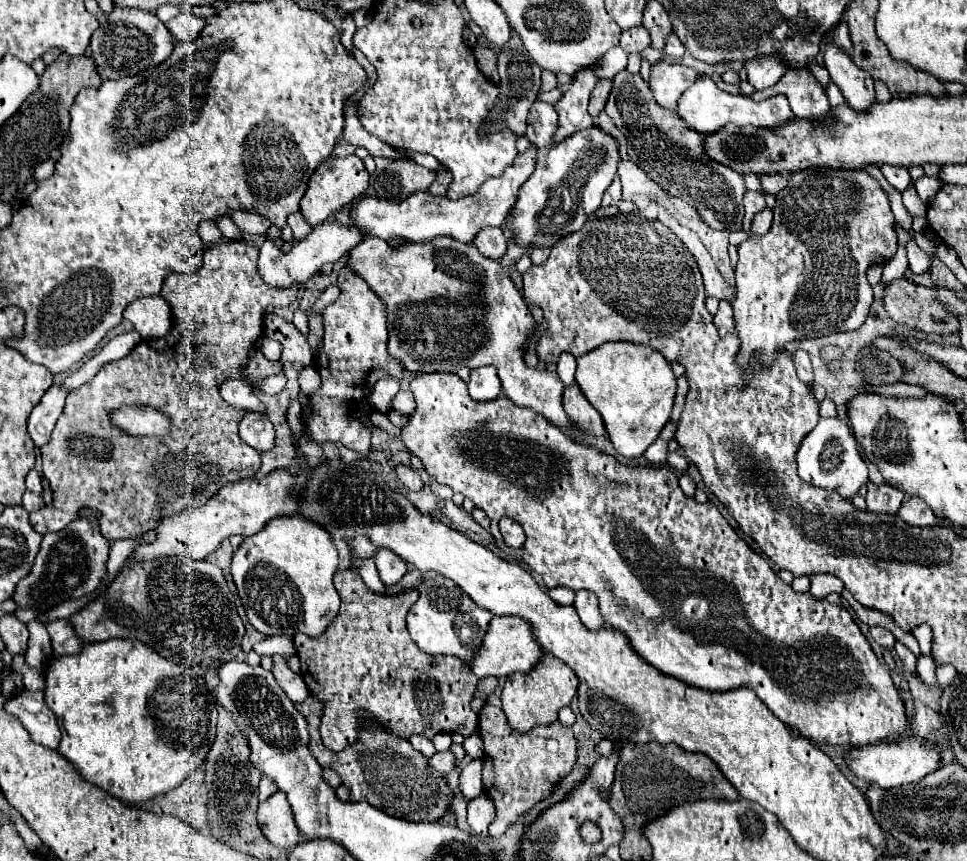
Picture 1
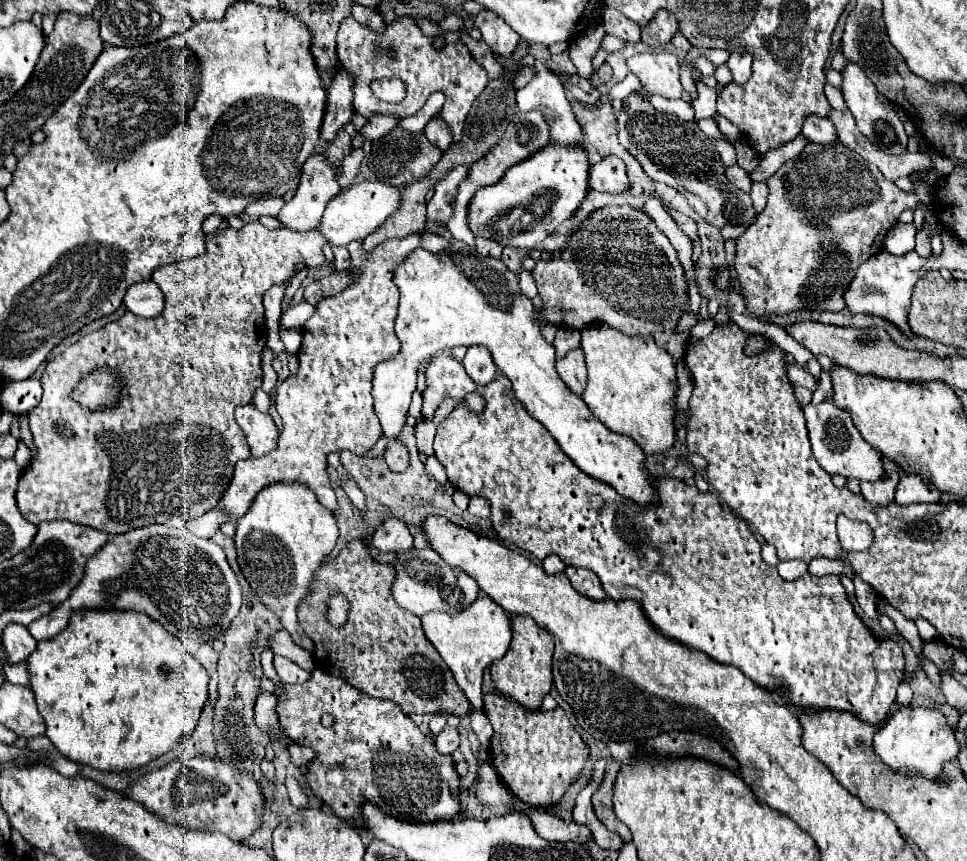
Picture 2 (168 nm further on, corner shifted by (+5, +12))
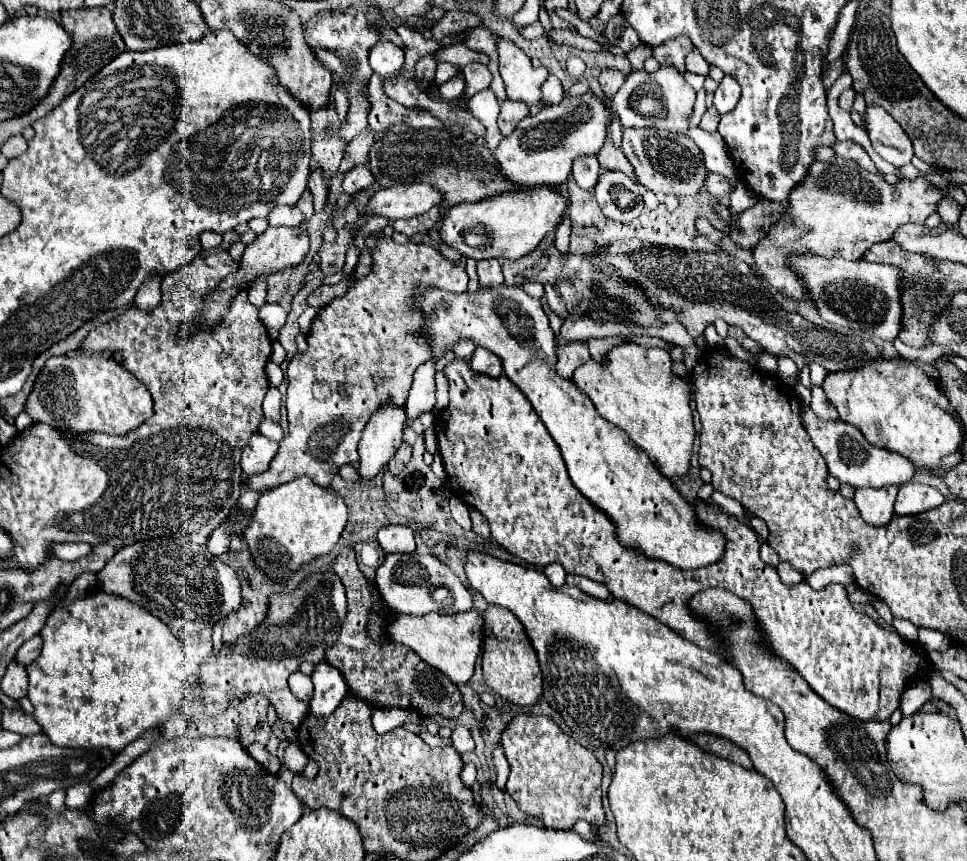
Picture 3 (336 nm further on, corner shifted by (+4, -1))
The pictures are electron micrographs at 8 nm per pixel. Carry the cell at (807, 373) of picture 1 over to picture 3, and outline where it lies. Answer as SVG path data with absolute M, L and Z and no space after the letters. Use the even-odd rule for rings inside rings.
M813 386L811 392L813 392L811 410L813 410L821 420L839 420L839 414L837 414L837 410L827 402L827 396L823 394L823 388Z

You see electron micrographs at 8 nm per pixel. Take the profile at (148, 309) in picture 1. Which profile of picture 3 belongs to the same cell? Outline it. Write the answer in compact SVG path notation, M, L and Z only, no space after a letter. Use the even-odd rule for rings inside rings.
M151 274L149 278L147 278L147 282L143 282L141 286L139 286L139 294L135 296L135 306L139 306L141 310L151 310L153 306L157 306L159 304L159 298L161 298L161 280L163 280L163 276L161 274Z

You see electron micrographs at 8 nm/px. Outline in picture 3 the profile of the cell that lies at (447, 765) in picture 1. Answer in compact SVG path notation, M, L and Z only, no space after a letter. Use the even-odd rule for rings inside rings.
M457 726L457 728L453 730L451 742L453 742L453 746L459 750L459 754L475 750L475 742L473 742L473 738L471 738L471 732L469 732L469 728L465 728L465 726Z

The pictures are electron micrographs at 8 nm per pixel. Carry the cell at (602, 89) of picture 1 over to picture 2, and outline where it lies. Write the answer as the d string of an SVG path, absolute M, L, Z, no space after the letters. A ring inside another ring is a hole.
M604 63L604 65L590 77L590 85L596 89L596 87L600 87L600 85L606 85L606 83L610 81L610 77L612 77L612 67L610 67L608 63Z

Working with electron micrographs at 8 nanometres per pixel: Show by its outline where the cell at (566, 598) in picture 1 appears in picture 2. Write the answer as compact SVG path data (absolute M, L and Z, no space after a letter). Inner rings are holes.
M548 555L544 561L542 561L544 569L548 575L556 575L556 573L562 573L566 569L566 565L560 561L558 555Z

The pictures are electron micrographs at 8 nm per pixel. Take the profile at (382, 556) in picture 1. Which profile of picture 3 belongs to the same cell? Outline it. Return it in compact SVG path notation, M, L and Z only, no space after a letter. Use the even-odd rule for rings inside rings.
M385 526L377 532L379 546L389 552L415 552L413 530L409 526Z

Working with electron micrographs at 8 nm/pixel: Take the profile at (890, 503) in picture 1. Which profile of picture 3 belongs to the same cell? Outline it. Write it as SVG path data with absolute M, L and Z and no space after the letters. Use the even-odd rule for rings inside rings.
M899 486L885 488L857 488L853 502L859 508L859 514L865 522L873 526L885 526L893 518L893 504L897 498Z

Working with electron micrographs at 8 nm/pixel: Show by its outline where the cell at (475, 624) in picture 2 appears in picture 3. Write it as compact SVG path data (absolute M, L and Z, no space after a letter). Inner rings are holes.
M477 610L459 612L451 616L439 612L431 612L423 616L395 612L391 614L391 620L385 626L385 634L389 640L417 652L423 662L441 670L455 684L469 682L469 678L473 676L475 658L483 648L483 620Z

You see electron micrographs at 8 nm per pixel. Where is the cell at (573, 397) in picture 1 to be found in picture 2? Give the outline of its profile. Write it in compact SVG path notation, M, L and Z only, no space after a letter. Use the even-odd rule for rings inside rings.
M576 349L576 351L570 351L564 359L558 359L556 361L556 369L558 369L558 375L560 379L566 383L566 387L582 397L582 391L586 389L586 365L582 361L582 351Z

